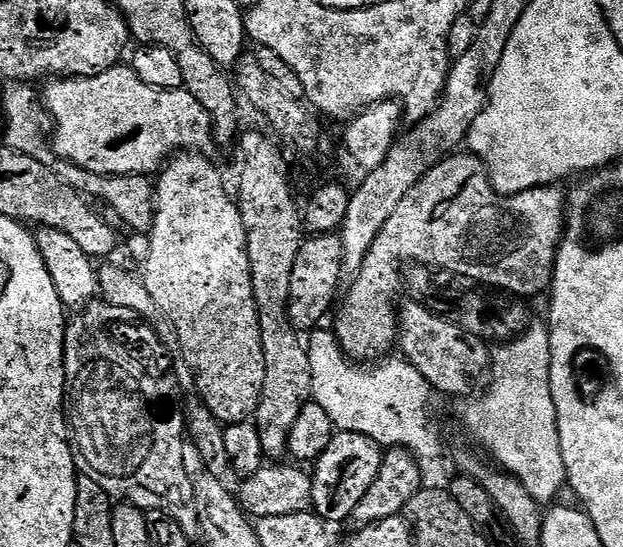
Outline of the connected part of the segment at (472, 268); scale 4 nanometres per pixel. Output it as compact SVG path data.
M453 153L448 158L441 161L434 169L430 169L430 173L426 173L418 181L418 185L414 185L414 189L410 189L410 193L406 193L406 197L402 197L402 201L398 205L398 209L394 209L394 217L390 217L390 221L386 221L386 225L382 229L382 233L378 233L378 237L374 241L374 245L370 249L370 253L366 253L366 259L362 261L360 271L351 280L352 283L348 287L348 296L344 299L344 308L340 312L337 310L336 327L334 326L334 334L336 340L339 341L340 347L345 355L353 361L380 361L389 354L388 351L397 346L398 343L398 302L396 303L396 294L402 291L402 266L400 262L403 259L409 259L407 262L412 265L423 265L429 269L437 267L440 271L449 271L452 275L461 275L464 279L473 279L476 283L485 283L488 287L501 287L504 291L509 291L512 295L536 295L539 291L547 292L552 282L552 266L556 263L556 251L560 247L560 241L564 237L564 228L566 226L566 195L561 188L556 185L547 187L535 187L529 191L523 191L517 195L500 195L492 188L492 181L488 178L488 170L484 168L481 159L476 158L471 153Z

